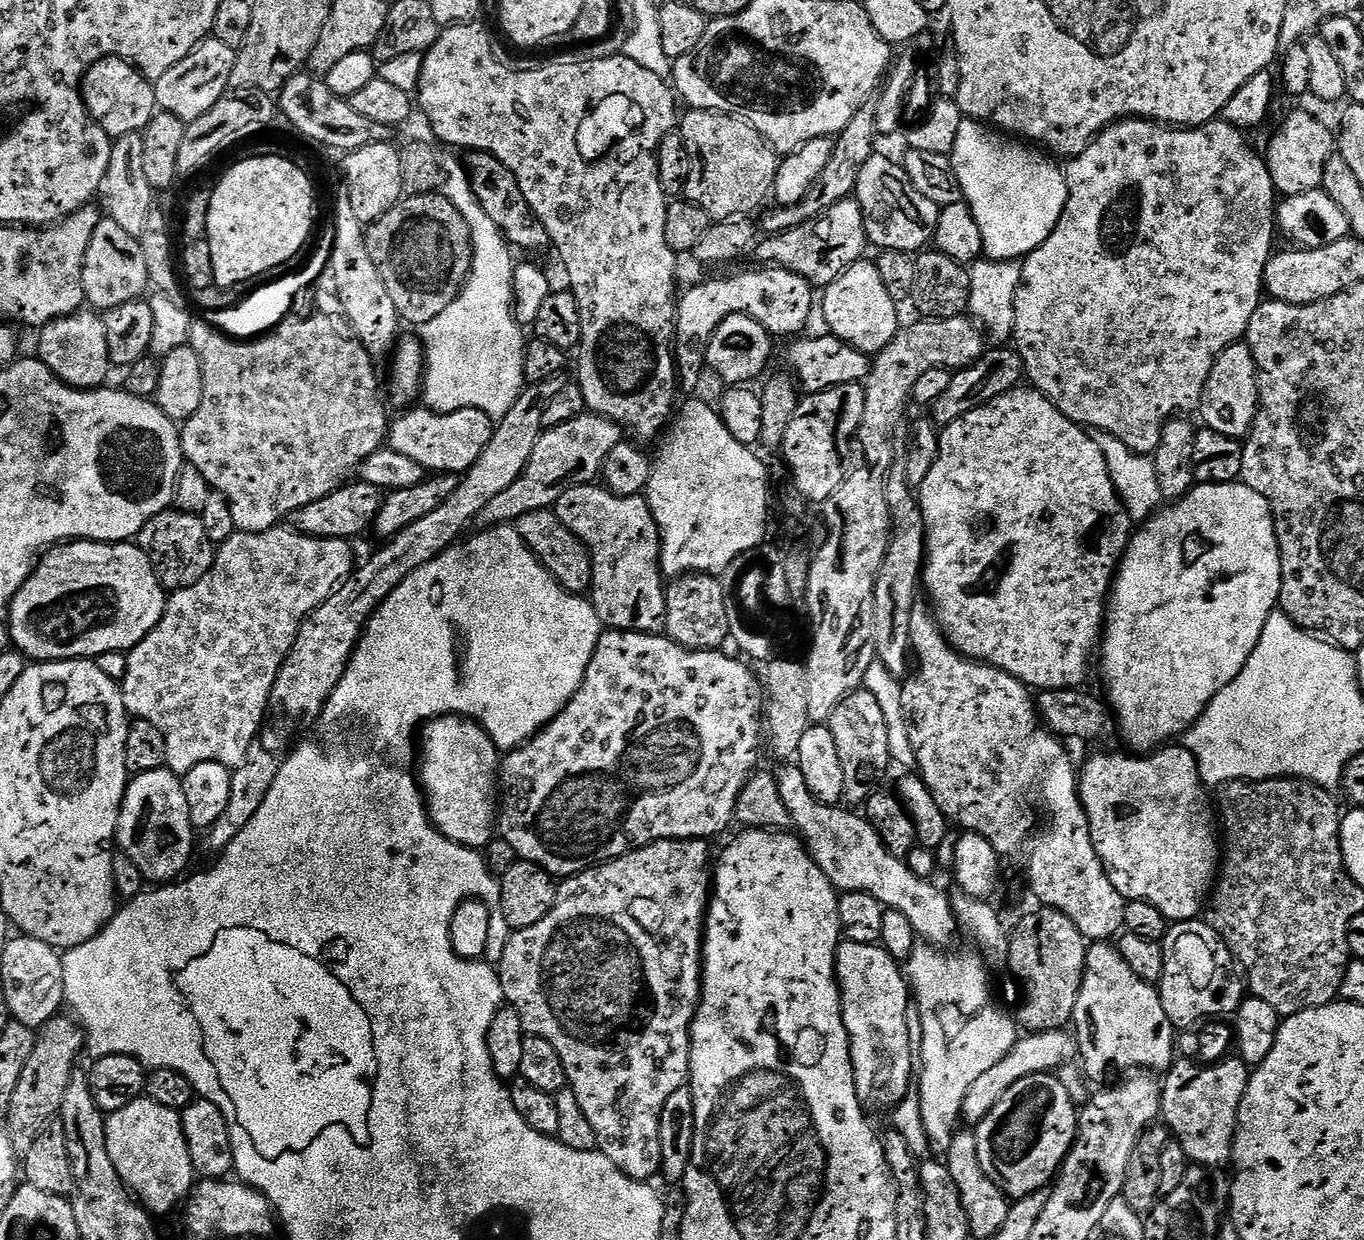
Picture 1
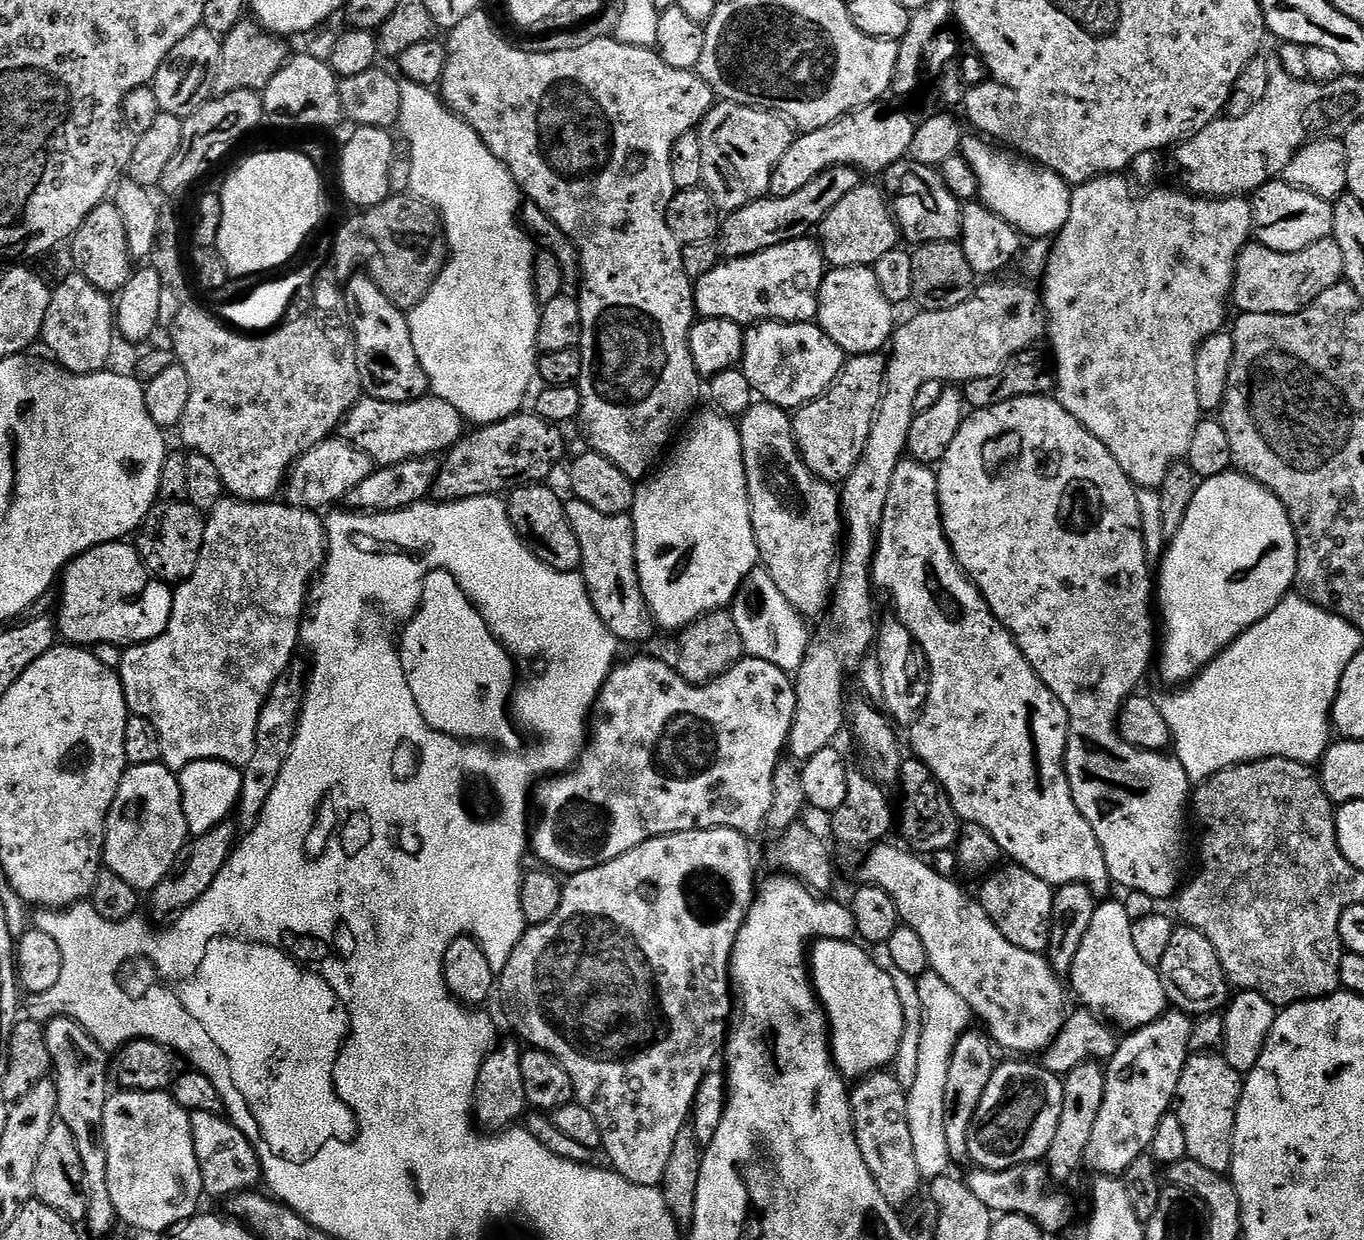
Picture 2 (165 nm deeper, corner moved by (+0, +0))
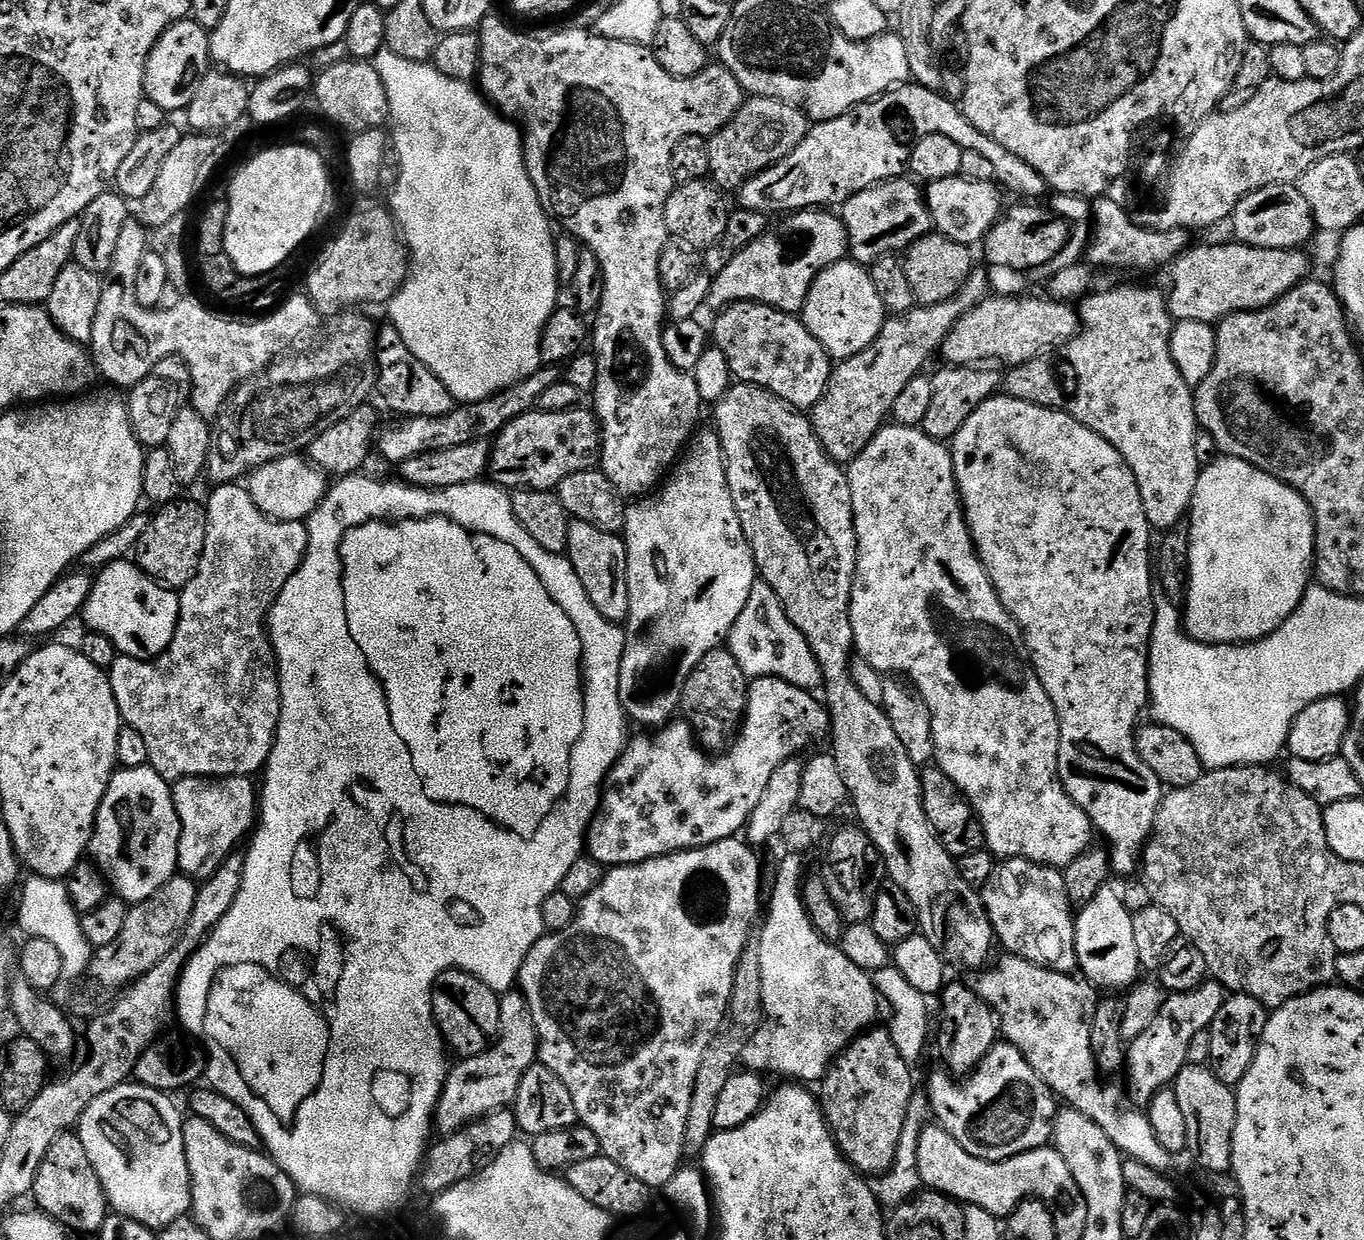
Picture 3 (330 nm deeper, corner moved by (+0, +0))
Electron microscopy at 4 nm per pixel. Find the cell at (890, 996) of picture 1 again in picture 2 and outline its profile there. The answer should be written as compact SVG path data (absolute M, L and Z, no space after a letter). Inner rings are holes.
M817 940L810 948L810 979L828 1018L832 1063L848 1082L859 1082L874 1072L887 1069L896 1059L904 1029L902 1002L898 1002L898 990L894 990L894 982L890 982L887 967L879 968L863 950L859 943L847 940Z

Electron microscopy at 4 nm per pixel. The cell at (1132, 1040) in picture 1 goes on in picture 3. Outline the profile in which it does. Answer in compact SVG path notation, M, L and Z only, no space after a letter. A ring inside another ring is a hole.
M1112 886L1098 890L1098 894L1094 894L1094 898L1090 898L1090 902L1075 913L1076 966L1079 975L1089 985L1092 983L1096 988L1128 990L1141 979L1138 945L1134 942L1133 915L1133 912L1126 910L1126 906L1122 906L1120 893Z

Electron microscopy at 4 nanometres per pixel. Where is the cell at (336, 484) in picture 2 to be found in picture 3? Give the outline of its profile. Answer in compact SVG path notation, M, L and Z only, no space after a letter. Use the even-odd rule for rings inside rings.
M293 454L271 460L257 468L247 477L246 487L250 498L254 498L254 506L258 506L258 510L262 510L262 514L270 519L282 522L307 521L313 510L328 495L330 480L311 460L303 455Z

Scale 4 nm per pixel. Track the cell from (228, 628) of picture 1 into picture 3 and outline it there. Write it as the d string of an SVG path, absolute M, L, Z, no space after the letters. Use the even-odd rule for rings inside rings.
M236 482L222 484L211 490L213 491L212 497L206 500L208 514L206 546L202 550L202 558L194 578L180 592L180 617L170 646L154 660L135 660L129 656L117 655L110 669L112 689L114 698L118 702L121 721L127 727L138 730L138 734L142 734L143 740L146 741L148 764L160 777L169 782L184 780L187 776L207 776L209 778L247 776L252 778L255 777L256 771L257 775L267 765L276 741L276 731L280 721L280 677L276 671L276 655L272 652L272 642L268 638L266 621L268 612L274 606L278 594L282 594L286 582L290 582L292 575L299 570L308 549L308 526L305 521L282 522L270 519L266 514L262 514L262 510L258 510L258 506L254 506L254 498L250 498L247 487Z

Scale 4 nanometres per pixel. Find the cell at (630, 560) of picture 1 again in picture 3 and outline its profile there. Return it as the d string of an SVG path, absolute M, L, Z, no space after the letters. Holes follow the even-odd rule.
M572 520L568 525L568 561L574 566L574 574L578 574L578 582L582 582L582 590L586 590L586 598L594 602L594 610L602 614L612 624L623 625L628 619L630 610L630 586L628 585L628 551L624 545L623 535L598 530L598 526L590 526L590 522Z

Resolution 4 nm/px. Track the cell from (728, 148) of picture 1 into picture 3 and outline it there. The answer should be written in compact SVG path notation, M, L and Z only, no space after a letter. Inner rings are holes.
M748 96L732 121L708 141L711 183L721 190L739 190L747 180L789 156L806 138L809 127L808 115L801 108L778 98Z

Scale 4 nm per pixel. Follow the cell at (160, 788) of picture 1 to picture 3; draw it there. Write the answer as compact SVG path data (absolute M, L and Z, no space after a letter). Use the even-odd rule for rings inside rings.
M150 766L113 772L96 815L96 831L92 834L90 856L110 881L115 895L121 900L127 900L129 905L140 904L153 896L167 880L177 875L179 841L180 819L169 781L160 777Z

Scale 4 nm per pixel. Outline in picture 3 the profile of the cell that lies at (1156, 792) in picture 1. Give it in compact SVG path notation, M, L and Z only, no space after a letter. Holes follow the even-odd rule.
M997 394L992 399L982 402L978 410L966 418L966 422L958 430L958 434L950 441L950 451L954 462L954 478L956 491L960 494L960 507L964 509L964 520L968 523L968 533L972 536L972 545L979 556L1002 606L1012 616L1013 622L1020 627L1020 635L1024 637L1026 655L1036 676L1042 682L1050 702L1054 702L1054 710L1060 723L1060 749L1058 750L1058 774L1068 797L1081 808L1090 818L1093 829L1104 835L1103 843L1110 861L1110 868L1120 878L1128 878L1132 872L1141 867L1144 845L1152 834L1154 818L1158 814L1160 804L1166 795L1165 785L1161 784L1158 774L1138 758L1136 749L1136 729L1141 719L1140 711L1145 711L1148 698L1148 643L1154 626L1156 608L1152 605L1152 589L1154 587L1154 529L1148 525L1146 510L1142 502L1142 494L1138 490L1138 482L1126 466L1122 454L1106 442L1094 430L1082 426L1072 417L1071 411L1058 408L1043 408L1030 402L1022 402L1018 398L1010 398Z

